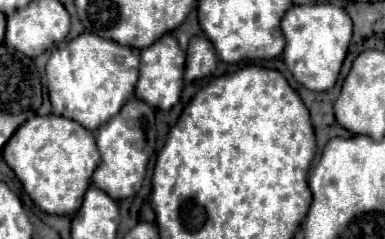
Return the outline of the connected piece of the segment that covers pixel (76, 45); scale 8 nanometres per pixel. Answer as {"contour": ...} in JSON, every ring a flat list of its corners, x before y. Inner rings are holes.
{"contour":[[80,34,56,48,46,64,46,82,52,112,80,122,88,130,106,124,134,96,140,68,140,50,122,46,96,34]]}

